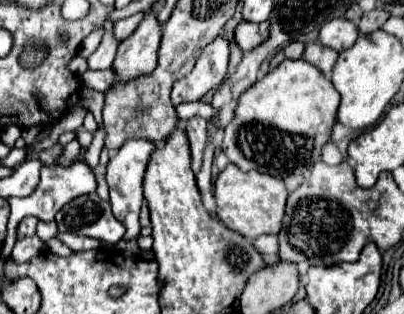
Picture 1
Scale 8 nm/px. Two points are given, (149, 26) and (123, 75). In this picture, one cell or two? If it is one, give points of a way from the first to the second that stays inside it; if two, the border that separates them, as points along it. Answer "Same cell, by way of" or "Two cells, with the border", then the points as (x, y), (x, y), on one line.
Same cell, by way of (131, 62)

